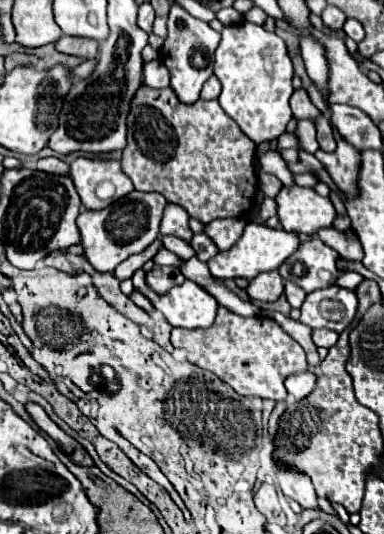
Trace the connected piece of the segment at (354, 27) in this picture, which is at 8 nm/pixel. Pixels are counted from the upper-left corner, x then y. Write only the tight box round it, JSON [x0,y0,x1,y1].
[343,20,363,42]

